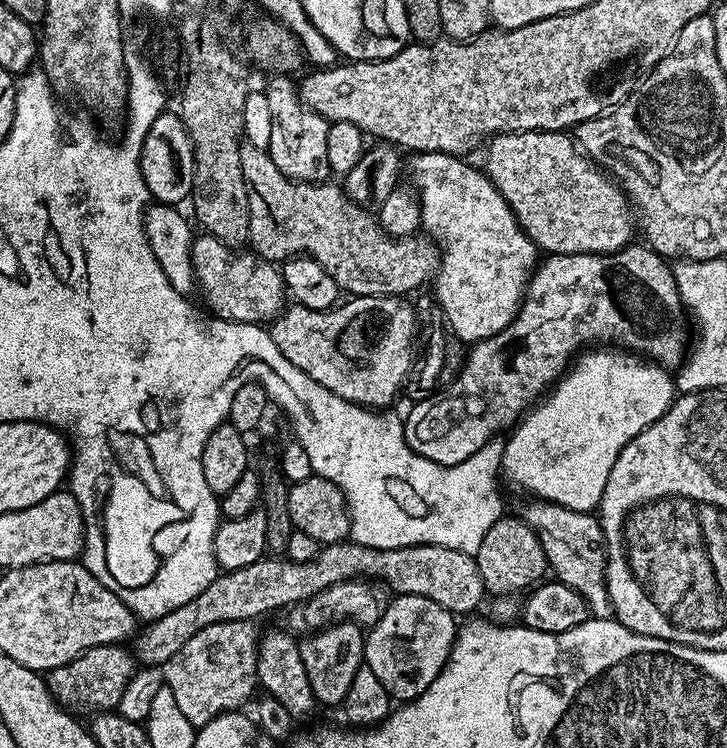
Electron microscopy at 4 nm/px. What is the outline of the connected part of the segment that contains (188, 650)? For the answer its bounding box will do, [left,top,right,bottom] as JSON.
[163,620,260,726]

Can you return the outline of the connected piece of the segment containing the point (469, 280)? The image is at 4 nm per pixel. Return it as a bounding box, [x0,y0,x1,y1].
[412,152,538,342]

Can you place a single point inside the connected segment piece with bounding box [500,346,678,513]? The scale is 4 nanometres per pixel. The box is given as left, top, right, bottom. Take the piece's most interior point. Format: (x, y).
(562, 450)

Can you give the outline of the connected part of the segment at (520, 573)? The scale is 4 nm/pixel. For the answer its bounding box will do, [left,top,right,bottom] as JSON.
[475,514,549,594]

